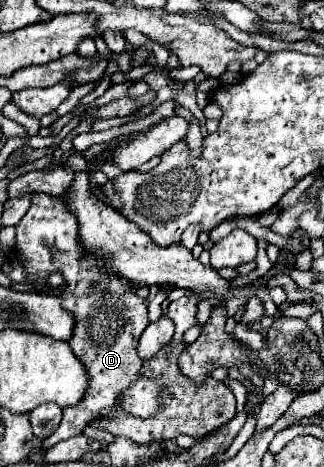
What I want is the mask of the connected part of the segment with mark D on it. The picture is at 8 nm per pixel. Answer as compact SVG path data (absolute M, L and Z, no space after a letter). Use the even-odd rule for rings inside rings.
M32 193L30 209L16 225L16 257L22 263L26 277L32 281L32 291L36 293L48 293L52 289L48 285L48 277L52 273L60 273L64 277L60 301L76 321L74 335L68 343L88 373L88 387L82 401L62 409L60 427L54 435L44 439L44 449L56 445L60 439L80 435L92 419L110 415L118 401L124 411L138 417L150 417L158 409L158 387L154 387L154 381L146 377L138 379L144 363L138 359L136 347L148 325L146 301L134 293L134 283L126 281L126 277L90 255L78 239L78 221L74 213L66 209L64 201L46 193Z

